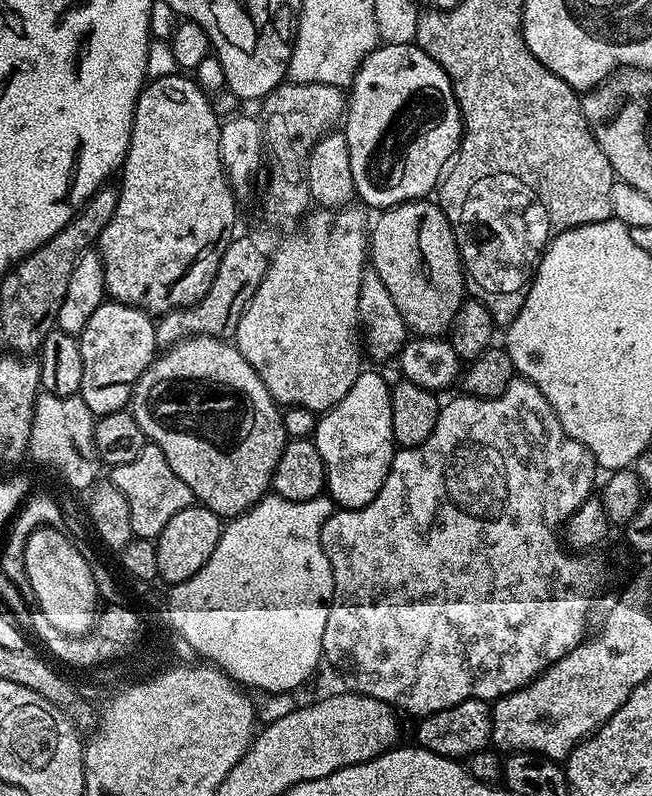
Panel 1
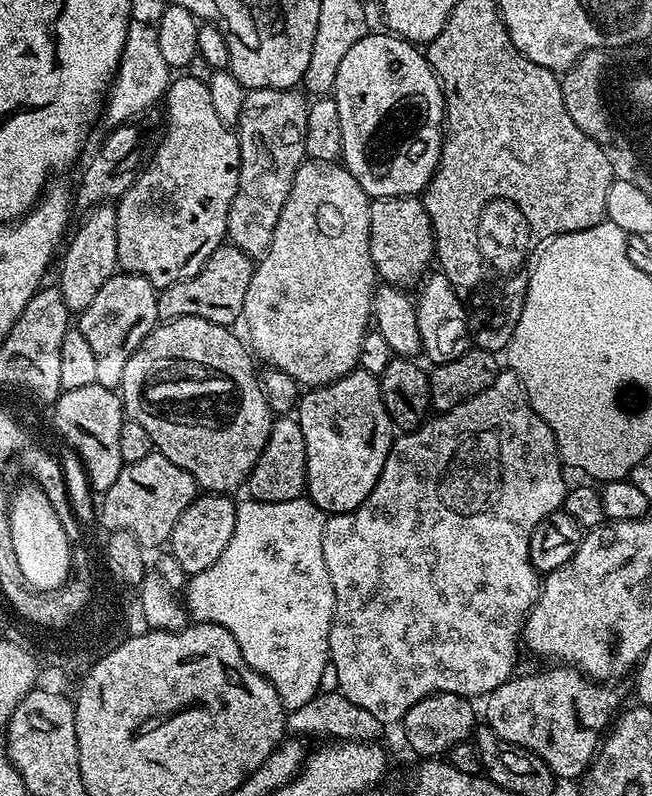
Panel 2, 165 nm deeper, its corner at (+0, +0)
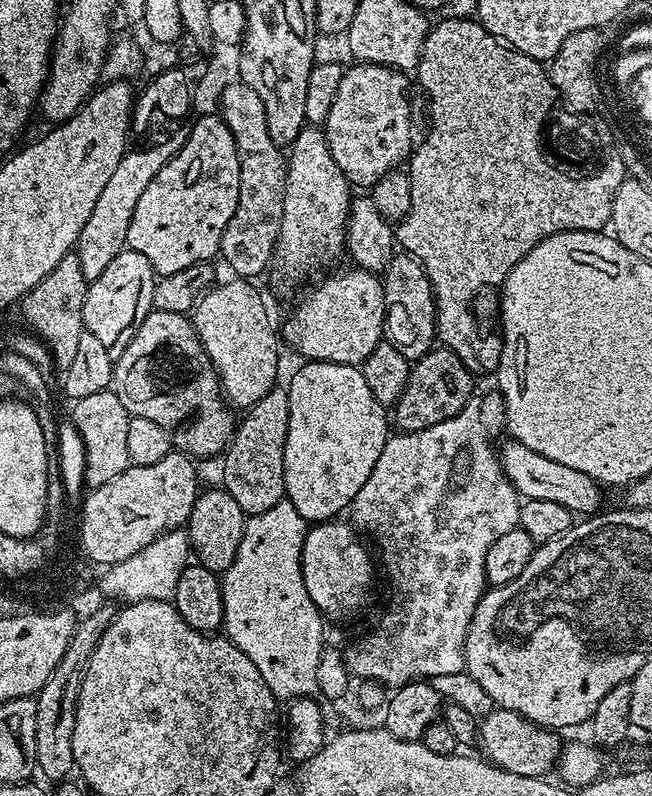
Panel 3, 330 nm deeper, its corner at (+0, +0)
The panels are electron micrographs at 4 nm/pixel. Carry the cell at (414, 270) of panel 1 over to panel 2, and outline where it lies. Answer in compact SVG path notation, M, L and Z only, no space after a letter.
M419 195L381 196L371 201L370 258L383 283L403 290L411 289L411 284L419 285L433 267L435 255L436 237L432 234L430 214Z

